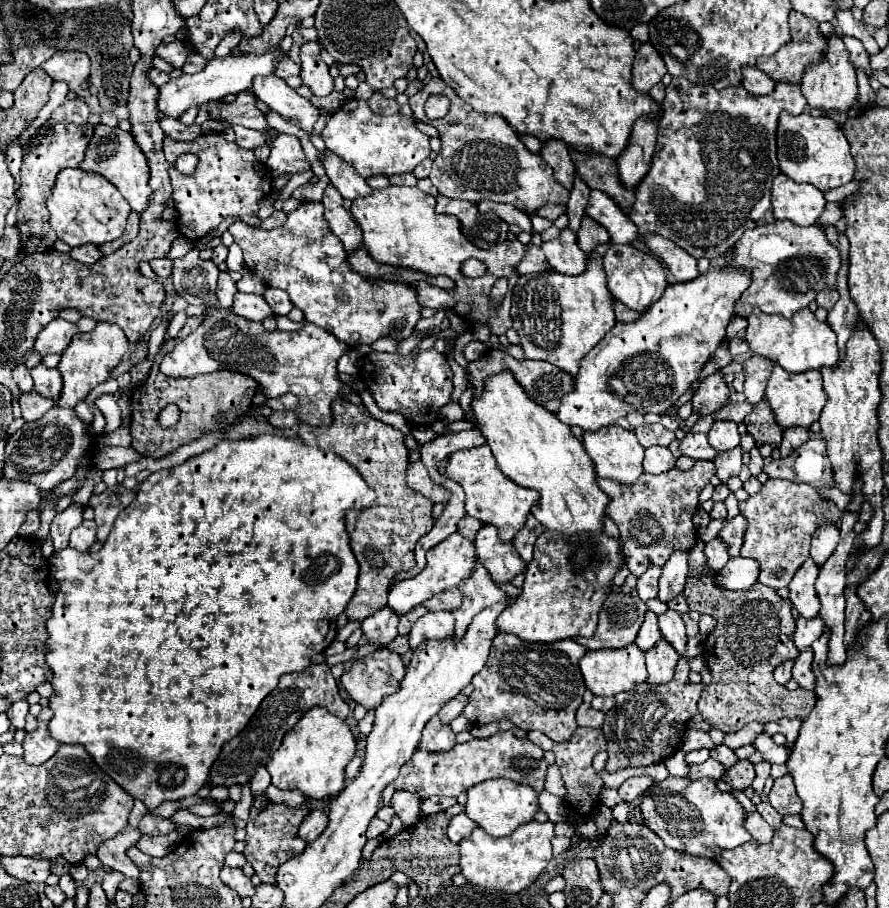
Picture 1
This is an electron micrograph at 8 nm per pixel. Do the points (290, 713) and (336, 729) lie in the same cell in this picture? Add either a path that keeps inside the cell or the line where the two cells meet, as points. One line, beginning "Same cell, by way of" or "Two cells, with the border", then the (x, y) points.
Two cells, with the border (283, 740), (285, 734), (292, 730), (295, 724), (314, 707), (323, 707), (333, 716), (337, 716), (337, 718), (345, 721)

